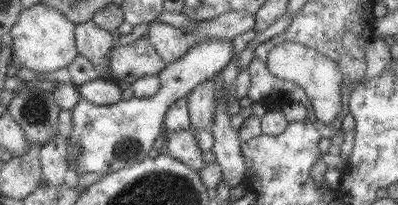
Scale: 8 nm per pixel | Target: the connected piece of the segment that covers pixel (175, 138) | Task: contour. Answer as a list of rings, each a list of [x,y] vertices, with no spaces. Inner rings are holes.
[[[189,129],[166,130],[165,136],[167,137],[164,149],[166,154],[198,172],[205,166],[206,161],[202,158],[203,152],[198,148],[197,141]]]

